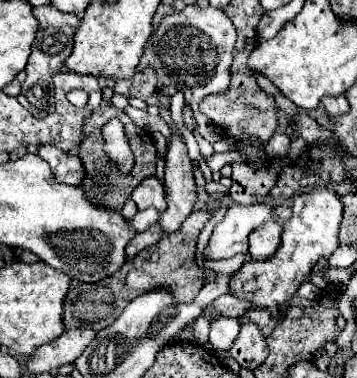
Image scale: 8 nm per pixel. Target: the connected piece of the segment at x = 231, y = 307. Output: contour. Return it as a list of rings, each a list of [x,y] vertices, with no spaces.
[[[228,293],[228,295],[222,295],[222,297],[214,299],[214,301],[202,311],[202,315],[204,315],[208,321],[212,321],[212,319],[218,317],[218,315],[238,319],[238,317],[240,317],[242,313],[246,313],[248,309],[250,309],[250,307],[244,305],[238,297],[232,297],[232,295]]]

